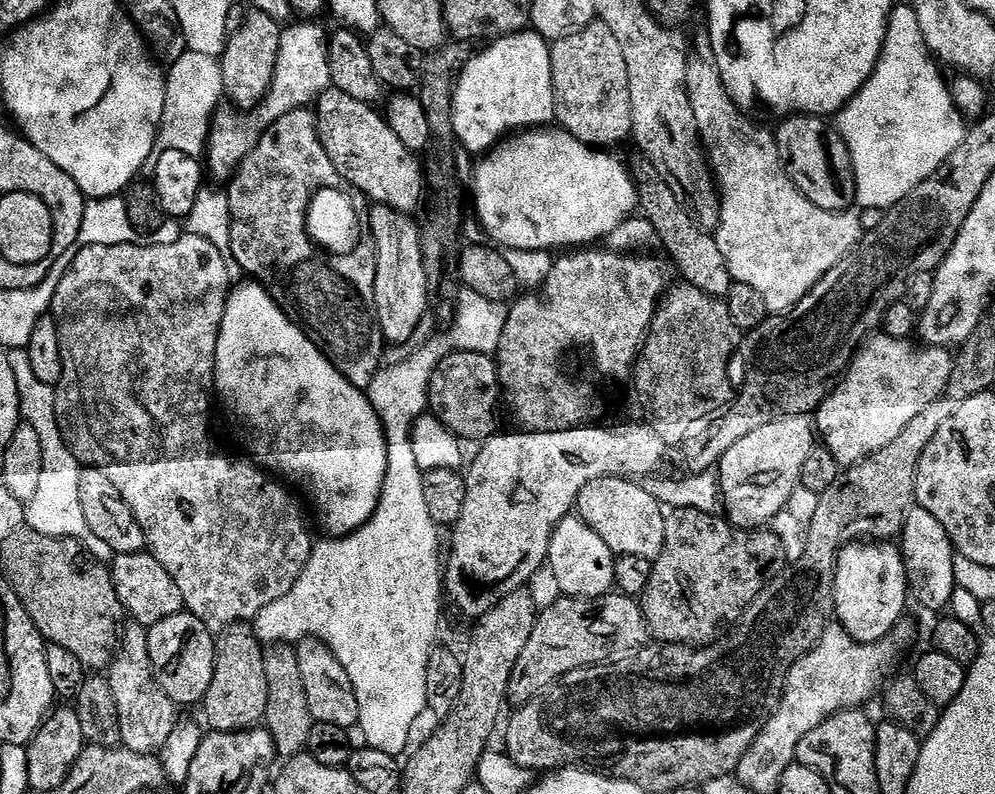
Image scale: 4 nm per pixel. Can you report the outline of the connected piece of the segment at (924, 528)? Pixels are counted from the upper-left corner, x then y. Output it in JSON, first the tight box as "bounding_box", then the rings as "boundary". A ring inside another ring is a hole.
{"bounding_box":[900,509,957,612],"boundary":[[[913,509],[905,517],[904,530],[900,535],[901,556],[907,570],[909,591],[913,599],[932,612],[942,611],[957,591],[954,566],[956,552],[952,541],[933,515],[921,509]]]}

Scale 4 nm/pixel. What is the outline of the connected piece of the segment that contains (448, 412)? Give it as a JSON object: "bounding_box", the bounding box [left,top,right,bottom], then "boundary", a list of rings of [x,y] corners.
{"bounding_box":[428,351,498,442],"boundary":[[[453,351],[450,356],[441,359],[429,380],[428,408],[431,415],[435,416],[444,427],[456,436],[468,440],[471,437],[475,442],[483,442],[493,435],[492,419],[496,416],[496,374],[498,368],[492,364],[487,355],[472,351]]]}

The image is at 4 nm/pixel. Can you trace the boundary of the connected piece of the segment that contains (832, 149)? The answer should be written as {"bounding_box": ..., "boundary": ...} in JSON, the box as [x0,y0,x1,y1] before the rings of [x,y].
{"bounding_box":[776,118,856,214],"boundary":[[[790,118],[776,132],[776,144],[781,161],[786,165],[788,179],[812,204],[825,214],[844,212],[853,207],[856,181],[852,178],[852,159],[844,140],[824,129],[820,118]]]}

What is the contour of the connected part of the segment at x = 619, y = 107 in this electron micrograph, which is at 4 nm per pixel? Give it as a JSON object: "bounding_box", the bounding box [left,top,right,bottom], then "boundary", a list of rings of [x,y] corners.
{"bounding_box":[550,22,632,150],"boundary":[[[593,22],[555,41],[550,51],[559,127],[596,150],[627,141],[632,134],[628,67],[626,58],[622,58],[622,46],[618,46],[618,38],[614,38],[608,25]]]}

